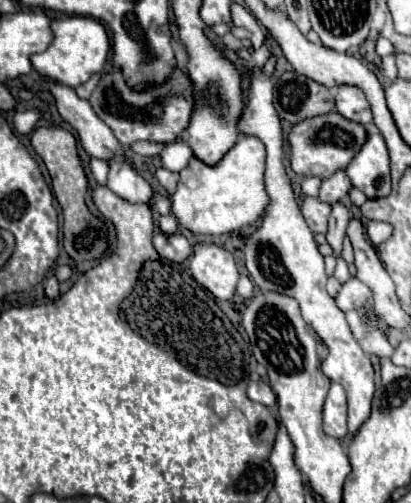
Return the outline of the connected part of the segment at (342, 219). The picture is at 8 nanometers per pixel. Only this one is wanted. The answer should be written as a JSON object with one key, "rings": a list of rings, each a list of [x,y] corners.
{"rings":[[[334,203],[332,205],[332,215],[328,221],[328,233],[326,233],[326,241],[332,247],[332,255],[340,257],[342,255],[342,239],[346,235],[346,227],[348,227],[348,219],[350,213],[342,203]]]}

